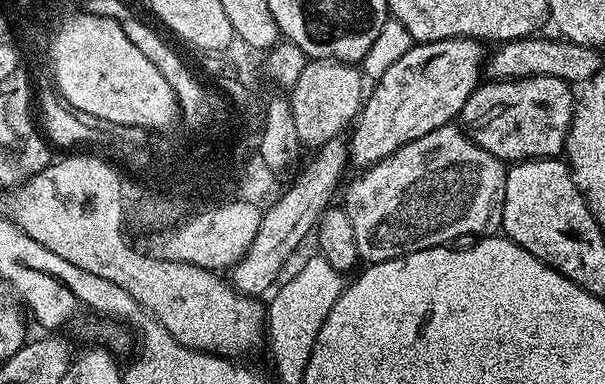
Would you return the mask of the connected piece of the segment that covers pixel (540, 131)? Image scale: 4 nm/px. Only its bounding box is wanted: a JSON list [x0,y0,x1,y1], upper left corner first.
[458,76,577,164]

